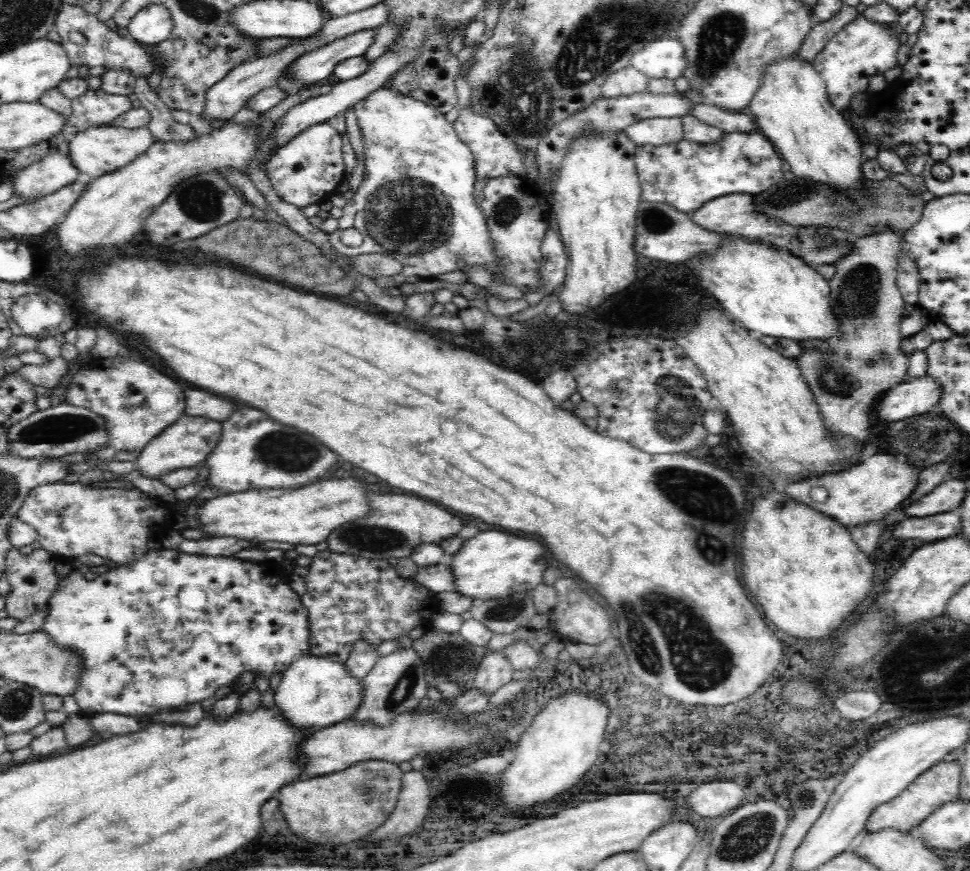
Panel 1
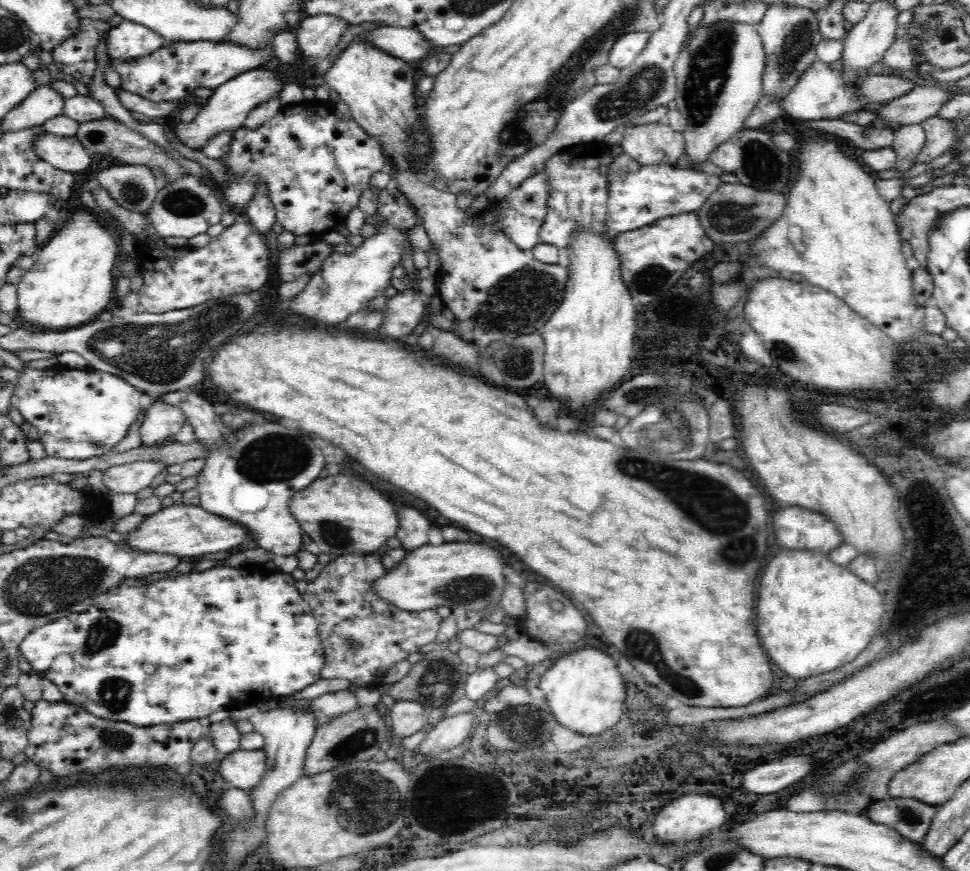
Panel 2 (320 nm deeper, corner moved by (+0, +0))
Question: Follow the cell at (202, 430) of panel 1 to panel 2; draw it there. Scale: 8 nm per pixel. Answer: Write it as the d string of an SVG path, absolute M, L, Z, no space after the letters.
M138 461L130 462L128 464L120 464L116 466L108 466L106 470L102 471L102 481L108 490L120 494L136 494L144 488L148 488L152 484L154 477L160 474L160 470L164 468L162 463L154 461Z

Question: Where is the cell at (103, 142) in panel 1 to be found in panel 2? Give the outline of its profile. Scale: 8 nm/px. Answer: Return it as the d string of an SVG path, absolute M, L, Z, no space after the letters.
M46 131L36 134L36 138L32 140L32 150L40 160L53 168L78 176L82 175L92 162L92 156L86 153L82 144L74 137L56 136Z

